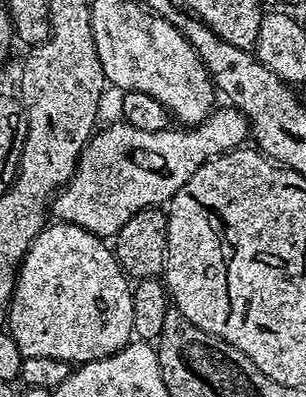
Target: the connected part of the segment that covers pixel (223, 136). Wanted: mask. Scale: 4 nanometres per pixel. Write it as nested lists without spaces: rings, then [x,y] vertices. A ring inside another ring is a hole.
[[[219,106],[210,116],[194,126],[168,126],[160,132],[137,130],[125,122],[111,124],[108,128],[100,127],[87,141],[87,147],[79,156],[79,164],[71,180],[55,193],[49,208],[56,221],[76,224],[89,230],[94,236],[113,238],[133,218],[133,214],[143,208],[159,208],[166,205],[197,174],[197,170],[206,160],[231,152],[248,139],[249,125],[241,112],[230,106]]]

